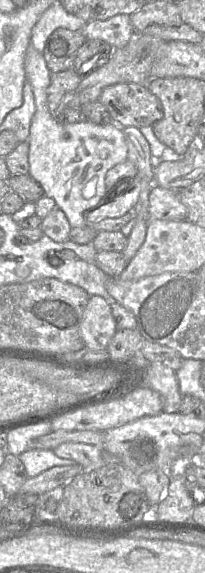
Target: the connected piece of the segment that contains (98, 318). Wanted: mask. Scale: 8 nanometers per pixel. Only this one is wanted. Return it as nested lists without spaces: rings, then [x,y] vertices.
[[[90,296],[80,324],[80,336],[85,347],[92,351],[106,350],[116,331],[111,300]]]

